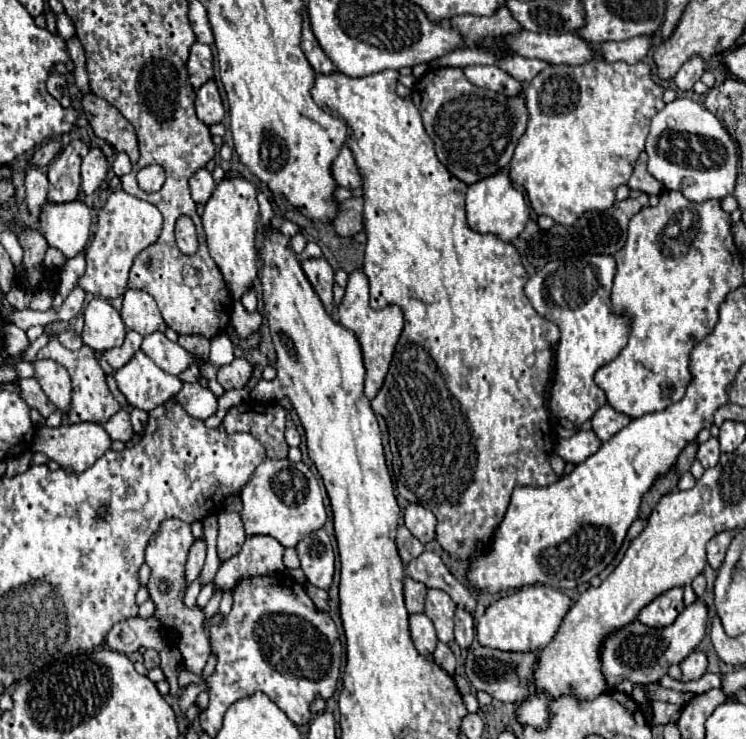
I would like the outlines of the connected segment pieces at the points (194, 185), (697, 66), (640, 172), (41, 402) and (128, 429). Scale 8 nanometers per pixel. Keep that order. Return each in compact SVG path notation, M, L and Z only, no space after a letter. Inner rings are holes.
M206 168L198 170L198 172L190 178L190 194L192 194L192 200L194 200L196 204L208 202L208 198L212 196L212 190L214 190L214 188L216 188L216 182L214 182L212 174L210 174Z
M694 56L678 70L674 82L680 92L690 92L702 74L704 74L704 62L702 62L702 58Z
M642 152L636 166L634 166L634 172L628 180L628 188L630 190L640 190L640 192L646 192L648 196L660 196L662 194L662 184L658 180L654 180L648 170L646 170L646 154Z
M28 378L28 380L18 380L16 382L20 388L20 396L22 400L30 406L36 408L44 418L48 418L52 412L56 412L56 406L48 400L48 396L42 392L40 384L36 382L36 378Z
M128 410L116 412L116 414L104 424L104 430L108 432L108 436L110 436L112 440L128 442L128 440L134 436L134 428L132 428L132 424L130 424Z

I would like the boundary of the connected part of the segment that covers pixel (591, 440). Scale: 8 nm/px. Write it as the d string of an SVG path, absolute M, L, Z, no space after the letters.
M580 430L570 438L560 438L556 444L556 454L564 458L564 462L576 466L586 458L590 458L600 448L600 444L602 442L592 430Z

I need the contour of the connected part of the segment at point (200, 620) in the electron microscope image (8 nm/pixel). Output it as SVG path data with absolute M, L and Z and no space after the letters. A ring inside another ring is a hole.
M168 518L160 524L160 528L154 532L146 546L146 564L150 566L150 582L148 582L148 592L150 598L156 604L156 616L164 622L166 630L172 632L174 636L168 638L182 654L184 658L184 668L200 674L208 662L210 656L210 640L208 640L208 628L216 622L222 622L222 616L214 616L208 624L204 624L204 614L198 608L186 608L182 602L186 584L184 584L184 564L188 558L188 550L194 542L192 528L188 522L178 520L178 518Z

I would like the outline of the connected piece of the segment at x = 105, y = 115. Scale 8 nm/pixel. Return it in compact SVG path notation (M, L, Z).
M86 92L82 94L82 110L98 138L114 146L116 152L128 154L132 164L138 162L138 142L134 128L112 104L108 104L92 92Z

